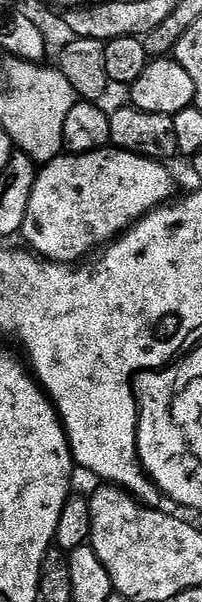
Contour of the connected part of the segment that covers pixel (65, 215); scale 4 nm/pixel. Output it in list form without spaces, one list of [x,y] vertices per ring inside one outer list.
[[[114,147],[98,149],[95,153],[55,157],[38,170],[33,195],[29,195],[29,211],[25,215],[21,237],[32,245],[28,246],[40,258],[56,261],[59,265],[82,262],[104,243],[114,241],[147,213],[168,204],[176,196],[175,181],[167,168],[164,162]]]

